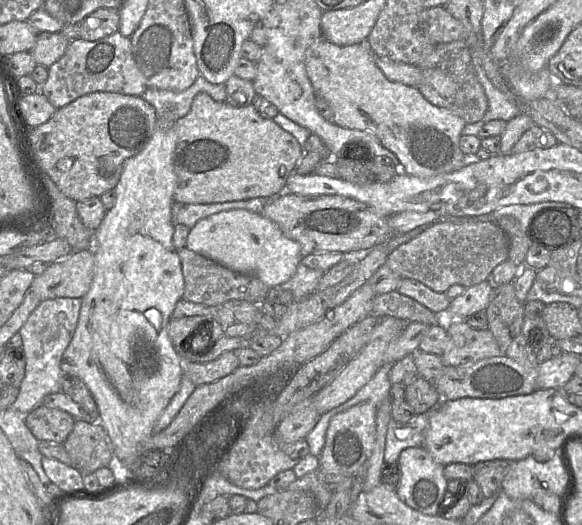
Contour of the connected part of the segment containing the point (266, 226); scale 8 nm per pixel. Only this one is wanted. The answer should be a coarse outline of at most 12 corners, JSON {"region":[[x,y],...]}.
{"region":[[222,211],[186,247],[269,288],[290,280],[298,242],[261,213]]}

